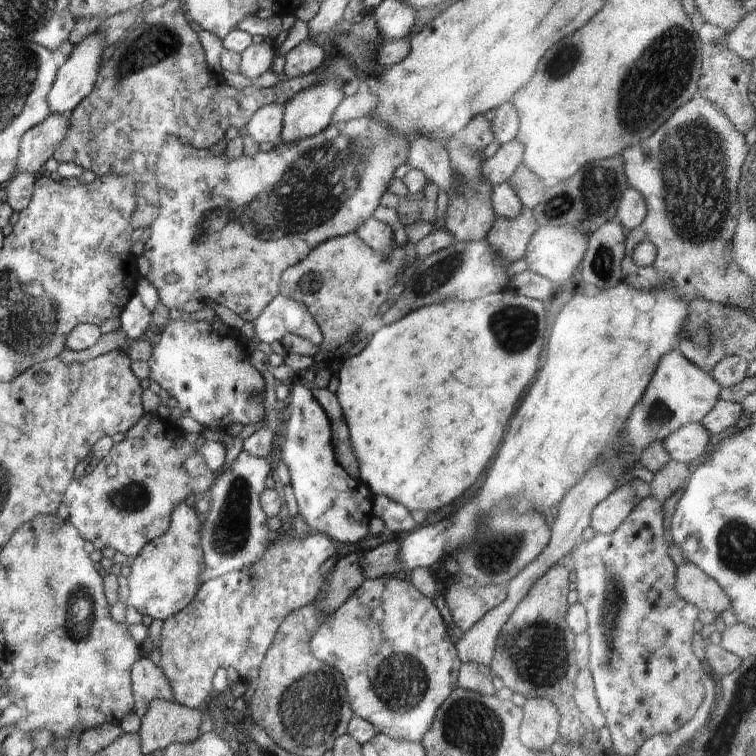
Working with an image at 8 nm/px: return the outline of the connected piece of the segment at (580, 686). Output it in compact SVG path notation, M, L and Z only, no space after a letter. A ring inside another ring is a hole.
M579 669L575 678L573 697L576 706L580 709L582 718L588 718L592 722L594 734L605 726L606 721L599 709L590 669Z

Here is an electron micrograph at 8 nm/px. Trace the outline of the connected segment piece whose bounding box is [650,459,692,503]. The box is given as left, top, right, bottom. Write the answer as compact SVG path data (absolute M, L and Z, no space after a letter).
M670 459L664 467L654 473L650 483L651 496L657 498L661 503L664 502L680 486L685 486L691 470L691 466Z

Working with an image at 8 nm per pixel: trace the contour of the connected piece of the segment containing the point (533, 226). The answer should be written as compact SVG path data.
M524 208L517 217L497 217L486 240L509 264L525 256L528 241L538 227L532 210Z

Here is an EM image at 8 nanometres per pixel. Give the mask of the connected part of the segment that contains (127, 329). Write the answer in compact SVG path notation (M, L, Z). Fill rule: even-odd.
M137 294L129 298L125 309L120 314L121 328L130 342L149 335L149 325L152 323L152 313L142 303Z

